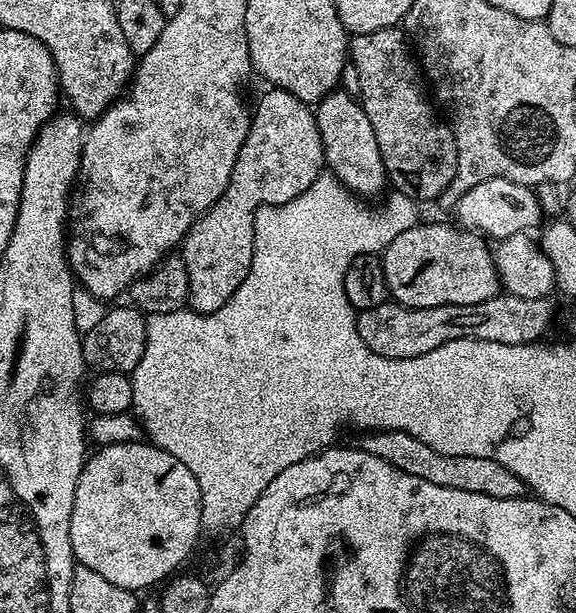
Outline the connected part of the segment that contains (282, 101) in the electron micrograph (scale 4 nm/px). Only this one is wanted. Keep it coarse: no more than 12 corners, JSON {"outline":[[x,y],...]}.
{"outline":[[276,88],[251,110],[265,170],[194,222],[198,314],[247,280],[262,204],[295,200],[323,172],[310,103]]}

